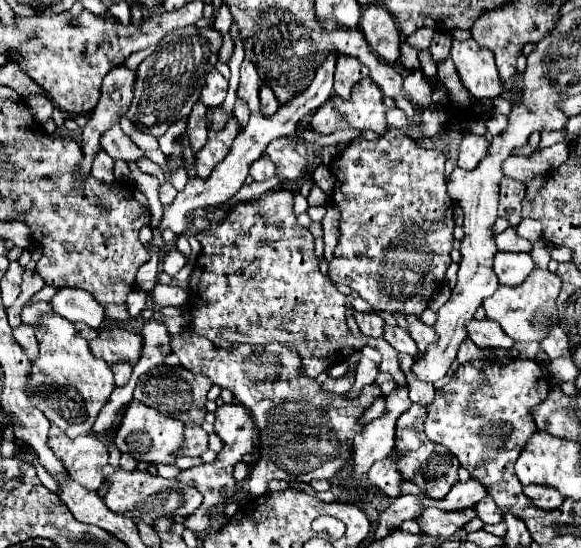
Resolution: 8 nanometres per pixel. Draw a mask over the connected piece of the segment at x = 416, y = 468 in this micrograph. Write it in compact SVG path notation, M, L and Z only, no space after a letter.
M412 404L410 410L406 410L396 424L396 450L400 450L400 474L408 482L416 482L422 490L428 490L432 498L442 500L450 488L456 484L456 470L454 470L454 456L448 448L432 442L424 434L424 420L426 420L426 408Z

